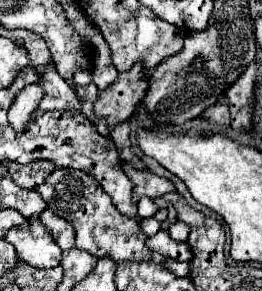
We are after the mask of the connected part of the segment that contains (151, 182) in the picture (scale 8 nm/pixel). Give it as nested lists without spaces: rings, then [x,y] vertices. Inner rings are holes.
[[[122,162],[122,170],[124,170],[124,174],[128,174],[128,178],[134,182],[132,198],[136,198],[136,202],[138,202],[142,196],[158,198],[158,196],[174,190],[174,184],[170,184],[170,180],[160,178],[160,176],[148,172],[148,170],[136,170],[136,168],[132,168],[128,162]]]

